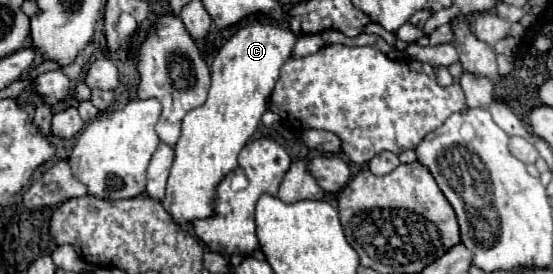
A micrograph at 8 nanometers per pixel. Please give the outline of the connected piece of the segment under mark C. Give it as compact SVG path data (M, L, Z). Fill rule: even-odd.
M251 19L219 49L219 53L211 65L209 97L201 107L189 111L185 115L183 131L175 145L175 161L171 167L171 175L169 175L167 191L165 191L165 199L163 199L163 207L169 211L169 215L175 219L175 223L183 225L183 223L191 223L193 219L203 219L207 215L213 215L211 199L215 195L215 185L227 173L237 169L237 165L239 165L237 157L239 157L241 149L245 147L245 143L249 141L249 137L255 133L255 129L261 121L261 115L267 111L271 91L279 79L279 71L281 71L283 63L293 55L295 41L297 41L297 37L289 29L285 29L277 23L271 23L271 21Z

